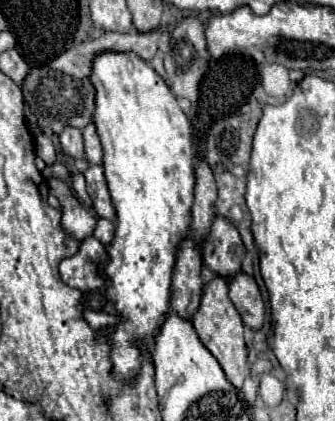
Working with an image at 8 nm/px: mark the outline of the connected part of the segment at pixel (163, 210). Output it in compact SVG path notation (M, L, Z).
M135 52L97 54L91 84L95 88L93 122L103 144L105 178L117 212L115 238L107 248L111 258L101 266L107 274L107 298L117 304L123 318L111 334L111 360L115 376L131 380L141 362L141 350L133 344L155 336L165 320L175 248L191 224L193 130L169 86Z

